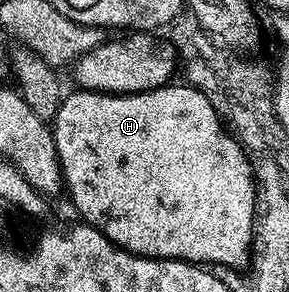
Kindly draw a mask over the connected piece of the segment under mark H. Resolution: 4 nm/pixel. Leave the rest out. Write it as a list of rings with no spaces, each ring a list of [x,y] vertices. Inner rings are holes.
[[[168,83],[150,89],[149,91],[141,91],[140,93],[94,93],[92,89],[79,89],[75,93],[68,92],[63,98],[61,107],[57,111],[53,122],[53,132],[55,135],[55,146],[57,147],[57,155],[59,156],[59,168],[63,174],[65,182],[65,193],[71,196],[71,201],[75,204],[75,209],[80,213],[82,220],[88,225],[92,225],[97,231],[105,234],[109,240],[118,249],[124,249],[130,253],[136,253],[139,257],[160,257],[161,259],[169,259],[170,261],[190,261],[192,265],[201,265],[204,267],[216,267],[224,265],[227,268],[242,270],[248,264],[252,255],[252,241],[255,233],[255,223],[257,220],[257,182],[255,175],[251,171],[251,161],[247,158],[247,152],[235,141],[235,138],[224,128],[224,124],[220,121],[218,114],[215,113],[213,107],[210,106],[209,99],[205,97],[200,89],[196,89],[194,85],[188,83]]]

